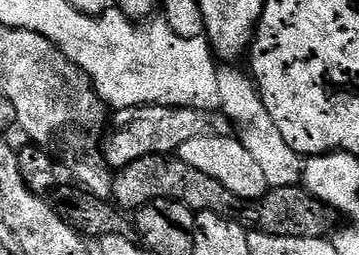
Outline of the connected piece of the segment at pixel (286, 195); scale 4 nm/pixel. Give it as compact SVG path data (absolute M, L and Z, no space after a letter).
M149 155L145 159L137 159L137 163L129 163L125 168L118 170L114 178L113 201L123 211L138 211L142 205L154 201L179 201L195 213L221 215L230 221L239 222L244 227L278 237L326 238L336 228L335 210L322 205L302 184L272 189L259 202L252 204L233 195L233 191L221 187L221 183L217 183L213 175L205 175L205 171L189 167L189 163L185 163L178 155Z

